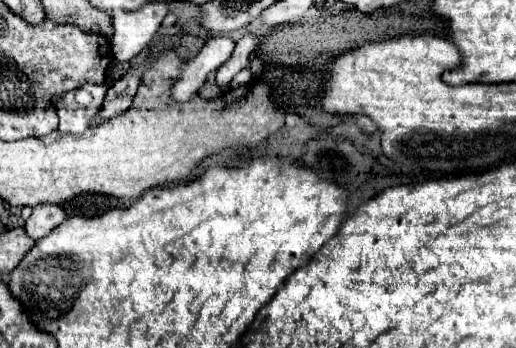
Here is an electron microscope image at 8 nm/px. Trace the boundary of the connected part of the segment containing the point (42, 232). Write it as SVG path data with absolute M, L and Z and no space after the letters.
M40 204L34 208L32 216L26 220L24 228L30 238L40 240L48 236L54 228L58 228L66 220L66 212L58 204Z

